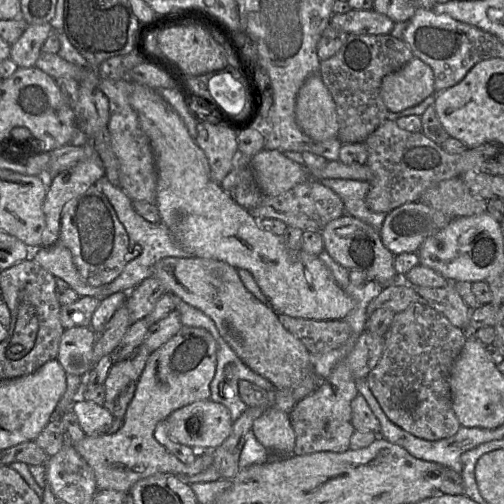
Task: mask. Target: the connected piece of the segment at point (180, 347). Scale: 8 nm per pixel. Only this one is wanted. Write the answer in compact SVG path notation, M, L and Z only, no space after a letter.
M182 326L175 336L150 354L119 430L112 434L85 435L74 445L92 468L98 490L129 492L138 480L156 473L195 475L212 466L211 452L199 452L191 464L184 464L157 441L154 433L158 423L167 420L177 409L210 399L217 349L216 340L207 330Z

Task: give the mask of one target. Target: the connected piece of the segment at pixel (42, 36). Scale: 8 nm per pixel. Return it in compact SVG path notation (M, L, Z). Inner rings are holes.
M49 23L28 25L21 37L10 47L11 60L20 68L34 67L50 33L54 33L54 29Z

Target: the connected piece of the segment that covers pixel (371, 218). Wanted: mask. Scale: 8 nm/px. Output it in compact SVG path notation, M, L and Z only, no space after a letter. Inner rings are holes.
M323 178L319 181L342 199L344 214L362 220L379 232L387 213L375 213L366 206L365 197L370 189L369 182L339 178Z

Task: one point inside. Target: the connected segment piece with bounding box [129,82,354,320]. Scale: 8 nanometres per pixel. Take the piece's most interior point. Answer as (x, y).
(203, 219)

